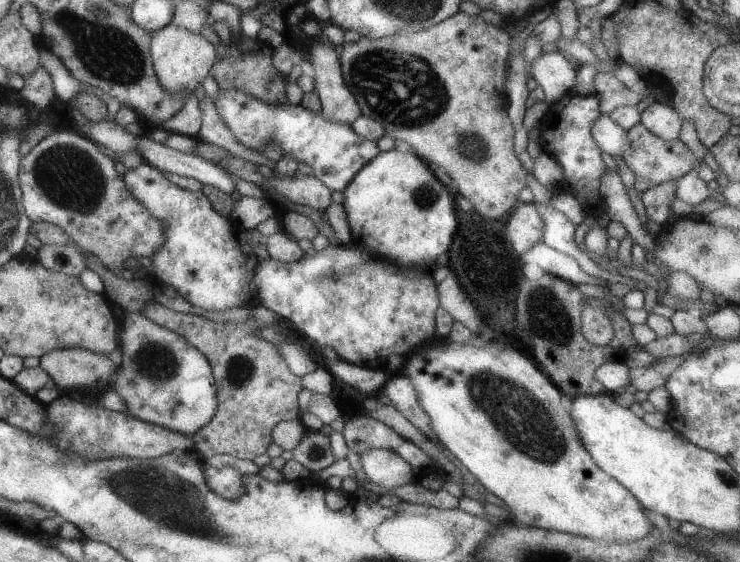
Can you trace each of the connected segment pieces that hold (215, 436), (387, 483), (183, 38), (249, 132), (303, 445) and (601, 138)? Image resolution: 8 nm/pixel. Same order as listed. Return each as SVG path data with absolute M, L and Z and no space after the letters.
M155 300L142 310L141 316L178 334L201 354L204 354L211 365L216 384L216 411L211 420L192 436L193 450L203 460L215 455L231 455L238 459L253 461L256 456L265 453L269 444L272 443L271 431L278 422L290 421L301 416L301 412L297 408L297 394L302 389L300 377L295 376L289 370L289 367L284 363L285 359L278 353L277 347L259 338L258 335L262 326L281 322L280 316L261 304L252 307L250 312L250 320L215 322L202 316L173 312Z
M369 449L359 456L367 480L383 488L400 487L417 480L411 465L391 450Z
M169 23L153 31L150 38L152 65L162 89L172 97L181 97L183 104L189 94L198 95L201 82L208 75L211 65L216 61L216 49L199 33L192 33Z
M219 89L214 107L237 142L257 152L265 145L279 146L283 153L290 154L297 162L311 166L314 176L332 191L343 192L357 171L380 151L374 142L353 132L350 125L332 123L325 120L320 112L313 114L300 104L269 105L240 90Z
M307 430L299 444L292 448L291 453L292 459L299 462L303 468L307 468L311 474L327 468L334 462L329 437L319 430Z
M601 114L593 120L590 133L595 144L609 156L623 159L623 156L629 152L627 133L607 114Z

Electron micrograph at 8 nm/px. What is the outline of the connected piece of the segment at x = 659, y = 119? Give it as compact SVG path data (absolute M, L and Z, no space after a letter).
M654 101L641 111L640 123L655 136L672 141L679 138L682 120L672 106Z

